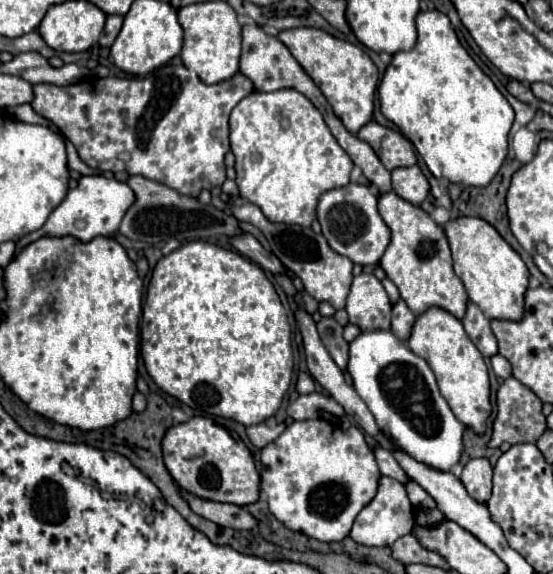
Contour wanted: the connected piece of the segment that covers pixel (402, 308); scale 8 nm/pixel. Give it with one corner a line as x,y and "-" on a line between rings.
399,299
399,301
393,305
393,317
391,317
391,329
393,329
393,333
395,333
399,339
407,339
409,333
411,333
413,321
415,321
413,311
405,305
403,299

